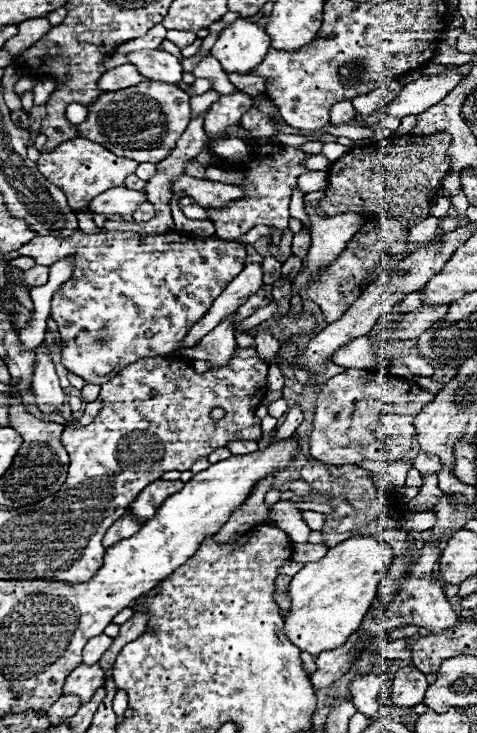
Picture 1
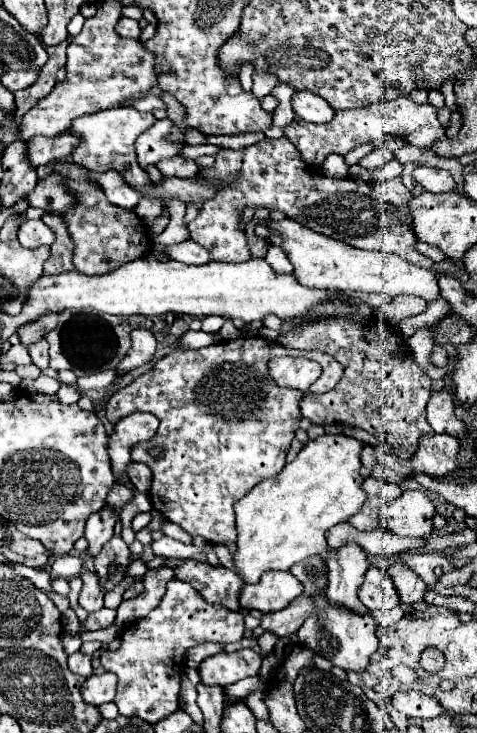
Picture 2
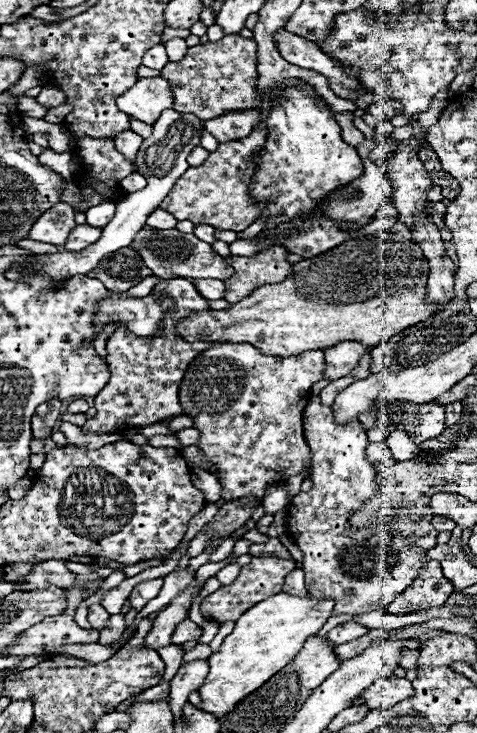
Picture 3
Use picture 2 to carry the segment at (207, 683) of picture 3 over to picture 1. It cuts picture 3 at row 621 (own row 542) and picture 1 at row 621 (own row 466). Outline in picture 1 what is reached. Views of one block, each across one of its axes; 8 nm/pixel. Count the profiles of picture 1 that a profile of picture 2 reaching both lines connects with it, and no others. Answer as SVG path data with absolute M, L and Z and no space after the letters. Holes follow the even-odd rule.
M354 536L330 548L322 560L304 564L304 568L292 576L292 582L286 590L290 598L290 608L286 612L280 610L284 618L284 634L288 636L288 640L302 652L308 652L312 656L342 646L348 640L348 636L362 626L362 620L376 598L378 584L386 576L390 562L392 562L392 550L388 544L376 542L376 538L370 536Z

